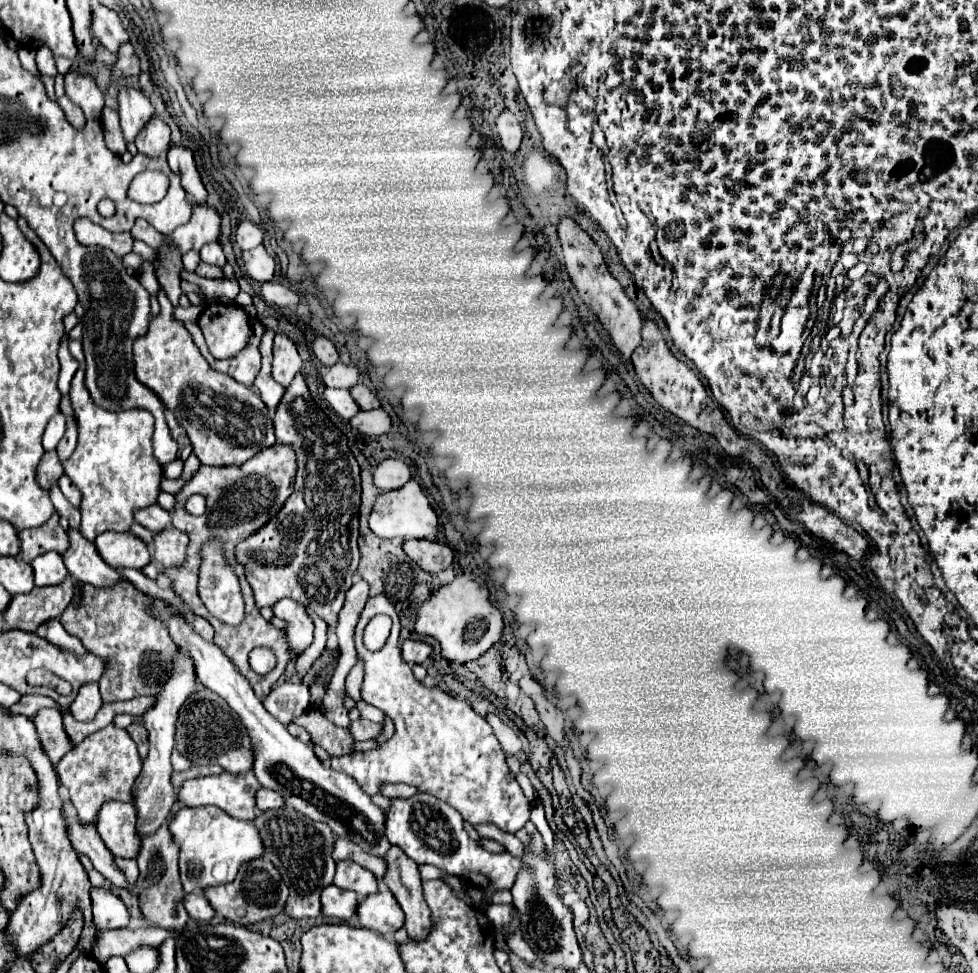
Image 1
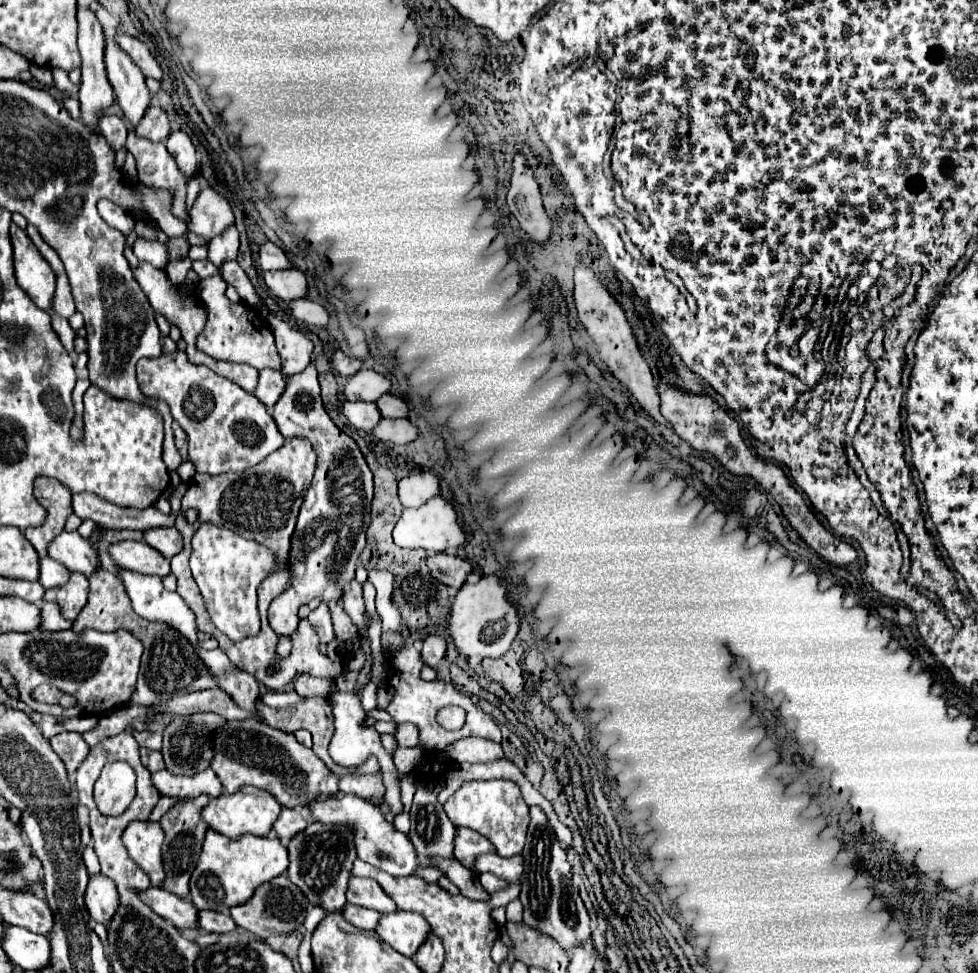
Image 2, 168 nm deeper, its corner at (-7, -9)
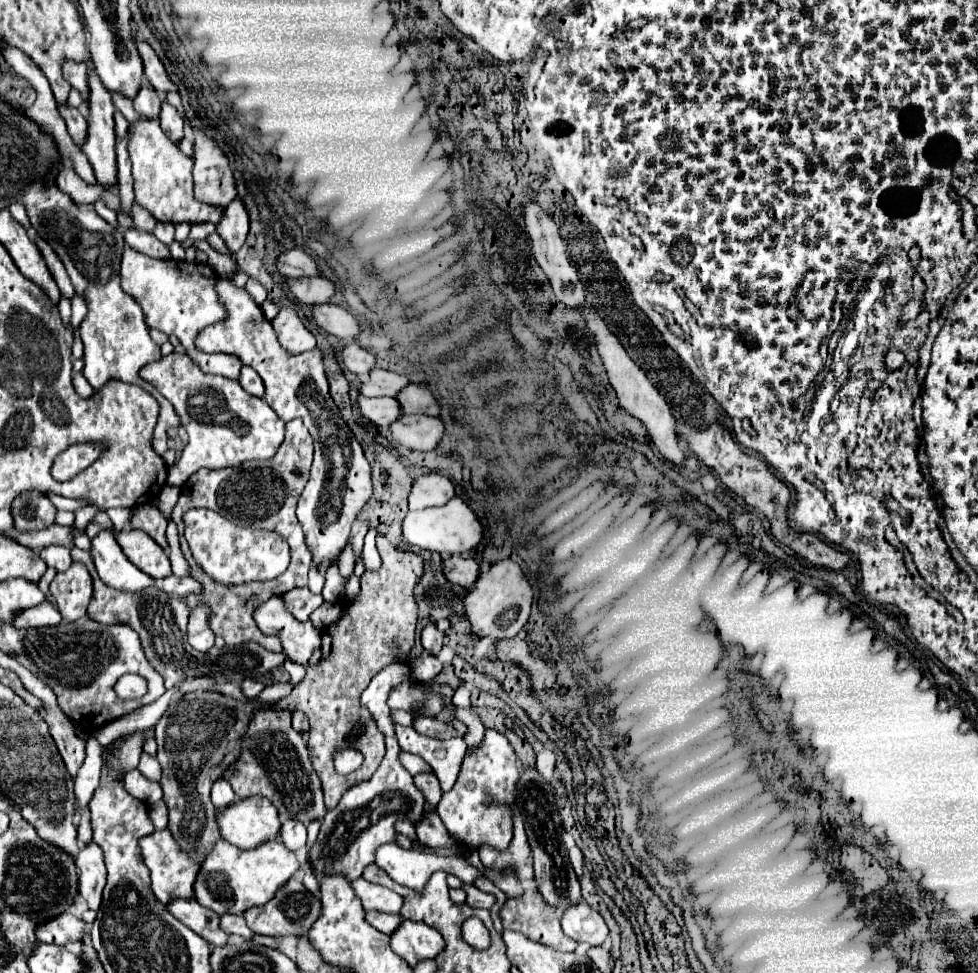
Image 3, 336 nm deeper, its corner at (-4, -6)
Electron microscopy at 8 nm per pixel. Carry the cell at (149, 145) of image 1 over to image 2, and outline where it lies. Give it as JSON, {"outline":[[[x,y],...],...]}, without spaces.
{"outline":[[[149,107],[143,117],[143,123],[139,123],[135,131],[137,135],[147,137],[149,141],[155,141],[155,143],[167,141],[171,133],[171,121],[161,107]]]}

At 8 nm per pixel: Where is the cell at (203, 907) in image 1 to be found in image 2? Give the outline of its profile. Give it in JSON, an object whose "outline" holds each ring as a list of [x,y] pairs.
{"outline":[[[199,911],[199,927],[209,933],[231,933],[237,929],[231,915],[223,915],[217,911]]]}

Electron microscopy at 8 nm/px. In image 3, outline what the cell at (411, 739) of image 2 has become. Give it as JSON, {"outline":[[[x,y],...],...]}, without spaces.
{"outline":[[[416,716],[412,722],[412,728],[418,734],[424,734],[428,738],[438,738],[438,740],[448,740],[448,738],[456,738],[456,736],[466,734],[466,724],[454,722],[452,726],[444,726],[444,722],[436,722],[430,716]]]}

